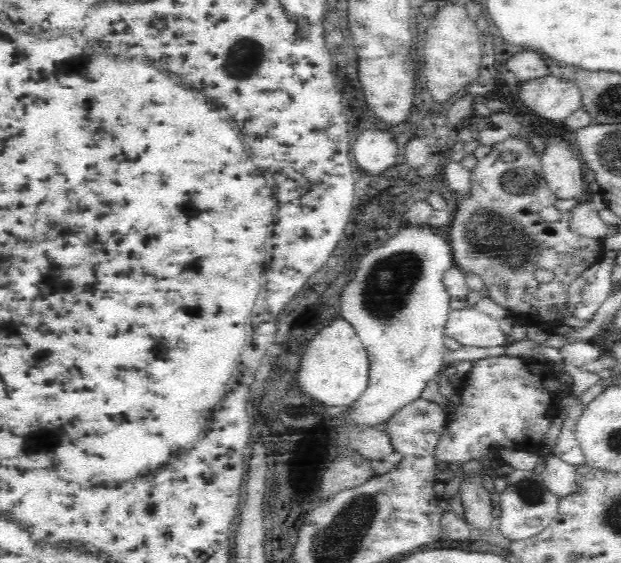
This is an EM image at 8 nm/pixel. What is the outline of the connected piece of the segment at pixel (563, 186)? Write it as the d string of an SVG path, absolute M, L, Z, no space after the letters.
M561 137L550 138L548 148L541 155L542 169L547 185L556 198L576 200L578 204L590 200L580 160Z

